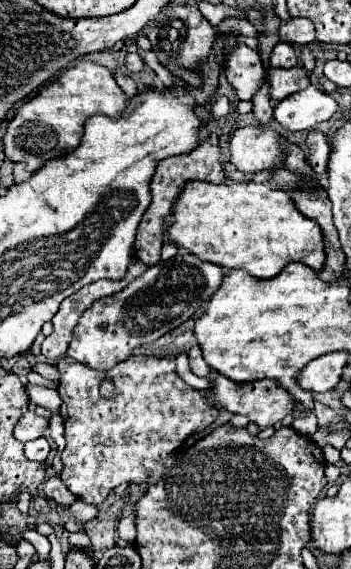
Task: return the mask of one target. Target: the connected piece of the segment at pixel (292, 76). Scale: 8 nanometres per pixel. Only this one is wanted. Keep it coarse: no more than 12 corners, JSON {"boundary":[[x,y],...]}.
{"boundary":[[303,67],[271,69],[271,99],[311,83]]}

